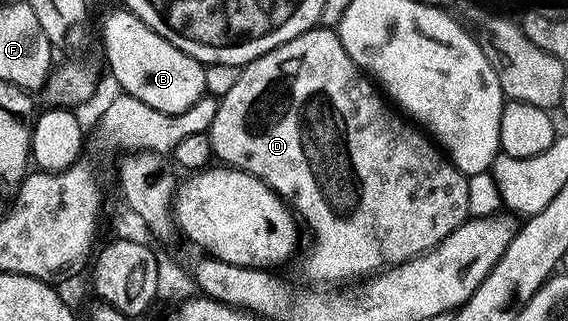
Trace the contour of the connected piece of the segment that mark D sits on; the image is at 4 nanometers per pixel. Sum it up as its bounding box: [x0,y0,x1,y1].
[206,25,470,285]

